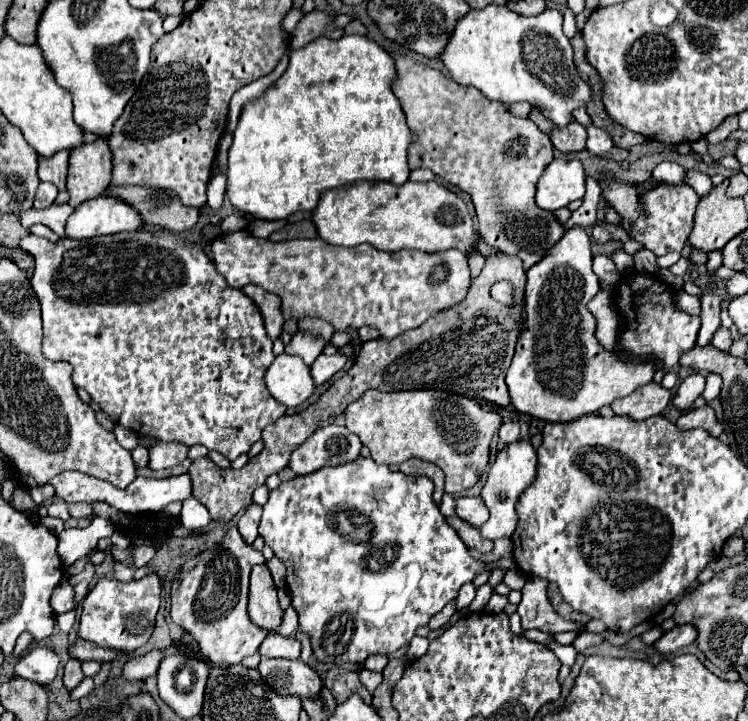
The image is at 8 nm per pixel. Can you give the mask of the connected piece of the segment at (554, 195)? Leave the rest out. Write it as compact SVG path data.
M559 158L559 160L553 160L545 168L545 172L537 184L535 200L543 210L555 212L583 196L585 196L583 164L579 160Z

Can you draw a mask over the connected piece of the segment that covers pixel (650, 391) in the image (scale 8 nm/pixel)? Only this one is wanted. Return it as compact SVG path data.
M649 382L637 388L633 394L625 398L617 398L611 408L615 414L627 414L633 420L645 420L649 416L657 416L665 410L671 400L671 390L663 388L661 384Z

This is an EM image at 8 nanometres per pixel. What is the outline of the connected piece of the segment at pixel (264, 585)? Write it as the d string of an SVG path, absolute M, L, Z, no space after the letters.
M255 566L251 572L251 586L249 586L249 618L253 624L267 632L277 632L283 624L283 608L279 606L277 588L269 574L269 568Z

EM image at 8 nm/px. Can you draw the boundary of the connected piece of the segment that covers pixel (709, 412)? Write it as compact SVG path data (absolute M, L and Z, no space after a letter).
M703 406L703 408L693 408L691 412L685 412L677 422L679 430L693 430L693 428L701 428L711 436L719 436L723 432L721 424L715 418L715 412L711 406Z

